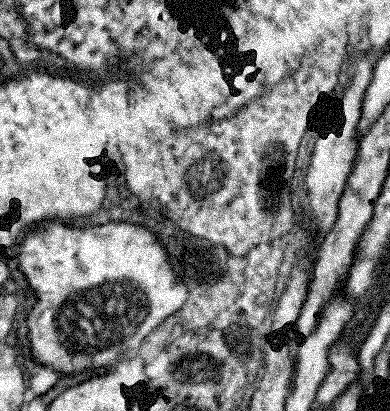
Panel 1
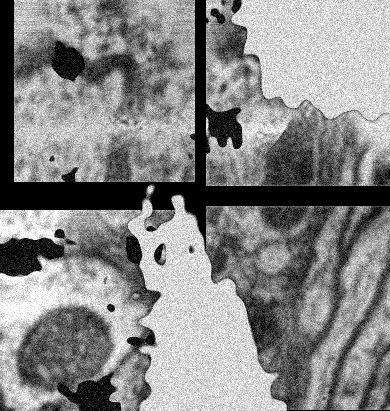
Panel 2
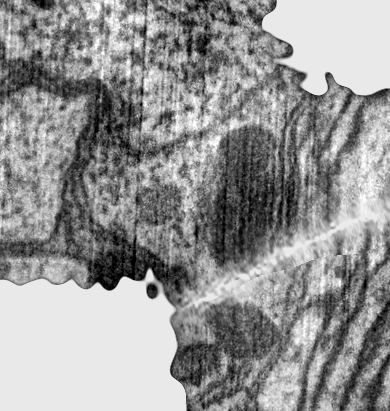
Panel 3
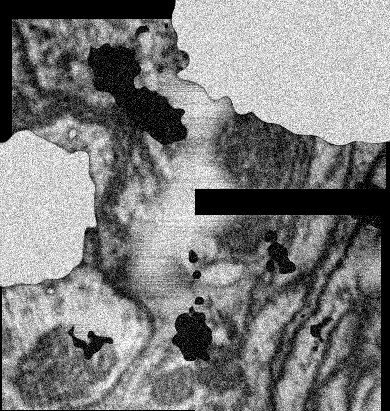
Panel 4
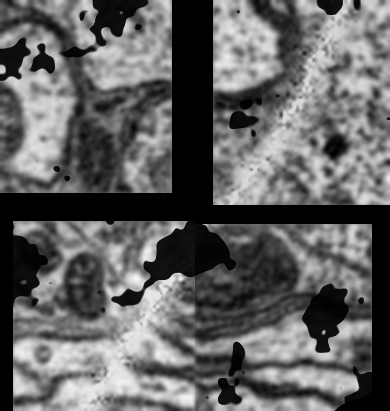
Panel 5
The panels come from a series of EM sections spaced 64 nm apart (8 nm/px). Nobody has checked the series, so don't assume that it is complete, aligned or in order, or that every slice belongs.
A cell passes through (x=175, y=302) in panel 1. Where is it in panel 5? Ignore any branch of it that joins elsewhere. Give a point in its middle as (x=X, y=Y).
(x=6, y=104)

